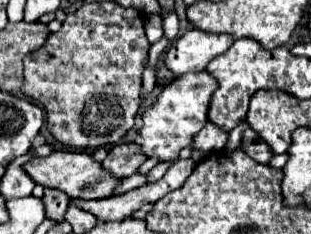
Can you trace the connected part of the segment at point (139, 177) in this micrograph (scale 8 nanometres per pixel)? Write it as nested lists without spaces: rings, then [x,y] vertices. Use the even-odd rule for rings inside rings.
[[[135,173],[132,176],[125,178],[126,180],[123,180],[123,183],[118,185],[117,189],[115,189],[114,195],[122,195],[131,189],[144,185],[146,183],[146,177],[147,175],[145,174]]]

